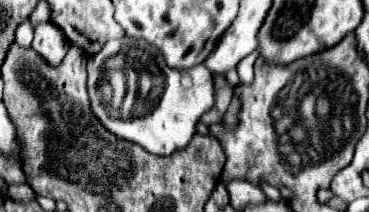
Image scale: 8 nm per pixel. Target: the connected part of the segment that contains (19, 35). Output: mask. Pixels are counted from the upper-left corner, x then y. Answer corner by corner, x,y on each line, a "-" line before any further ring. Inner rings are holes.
26,19
24,23
20,23
18,25
18,29
16,29
16,41
20,43
20,45
24,45
24,47
28,47
30,43
32,43
32,23
30,23
30,19

